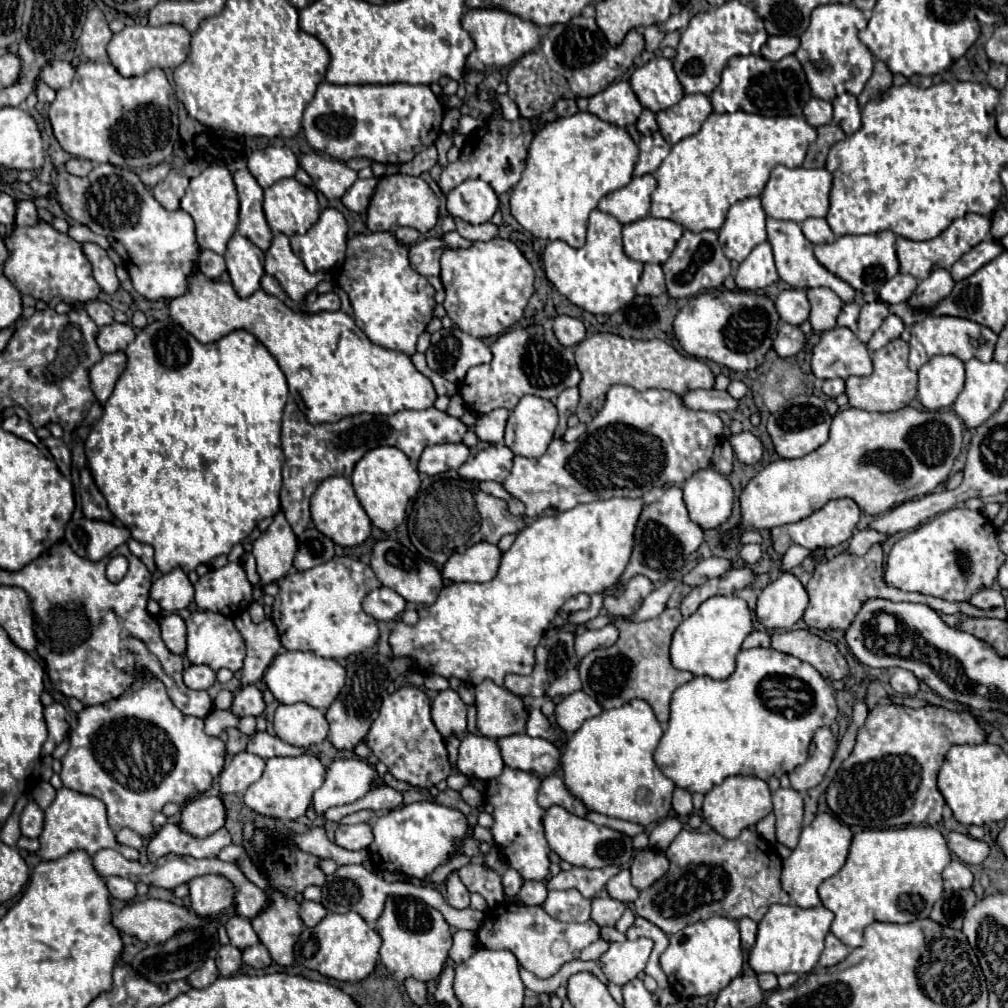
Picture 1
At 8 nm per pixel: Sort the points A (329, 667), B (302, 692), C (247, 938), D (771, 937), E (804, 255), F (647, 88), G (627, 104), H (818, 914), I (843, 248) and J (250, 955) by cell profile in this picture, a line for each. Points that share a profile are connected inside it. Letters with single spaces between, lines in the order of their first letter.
A B
C
D H
E
F
G
I
J

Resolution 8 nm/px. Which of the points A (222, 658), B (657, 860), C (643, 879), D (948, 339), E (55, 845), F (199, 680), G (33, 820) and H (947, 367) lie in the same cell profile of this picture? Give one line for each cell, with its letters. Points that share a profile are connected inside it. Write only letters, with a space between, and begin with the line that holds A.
A
B C
D
E
F
G
H

